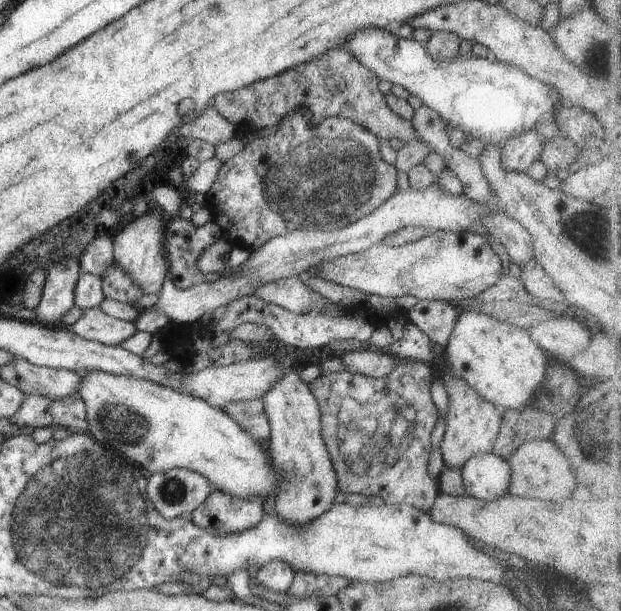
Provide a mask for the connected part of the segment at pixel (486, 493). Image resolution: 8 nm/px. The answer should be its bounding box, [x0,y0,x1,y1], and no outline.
[461,451,512,503]

